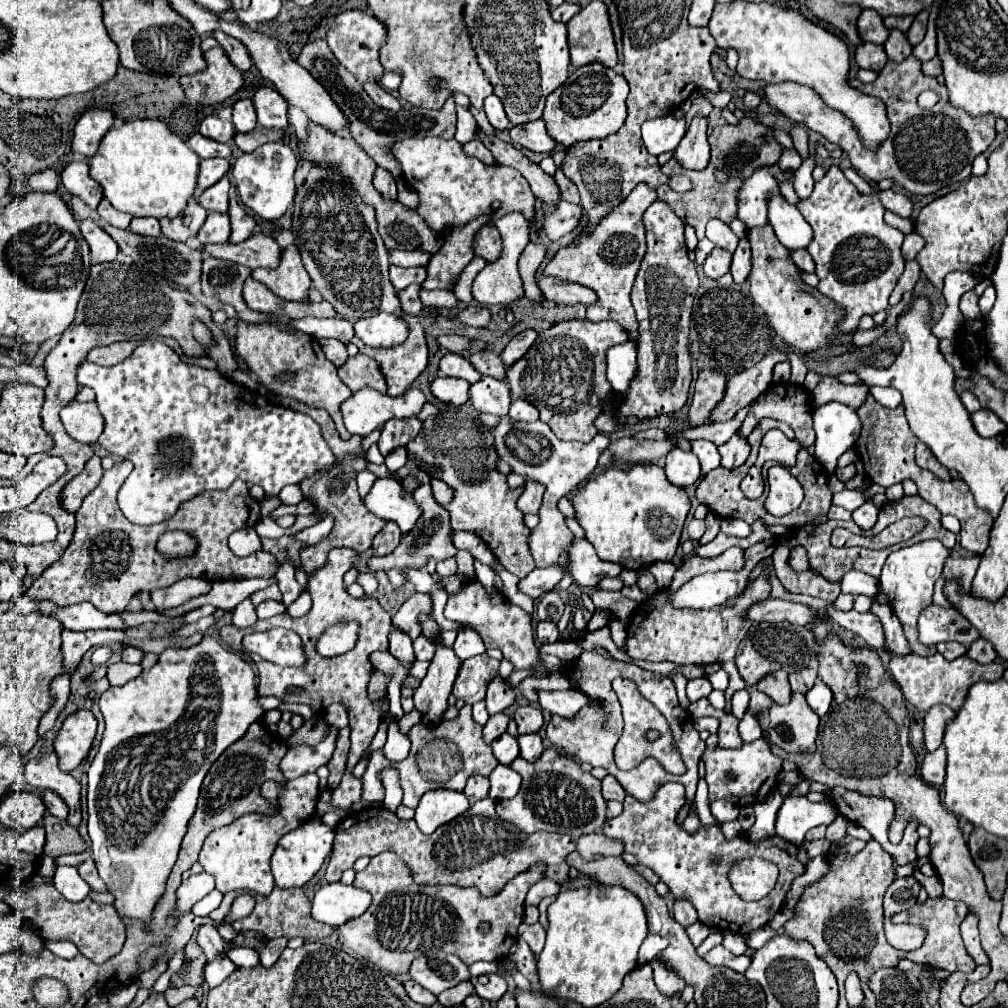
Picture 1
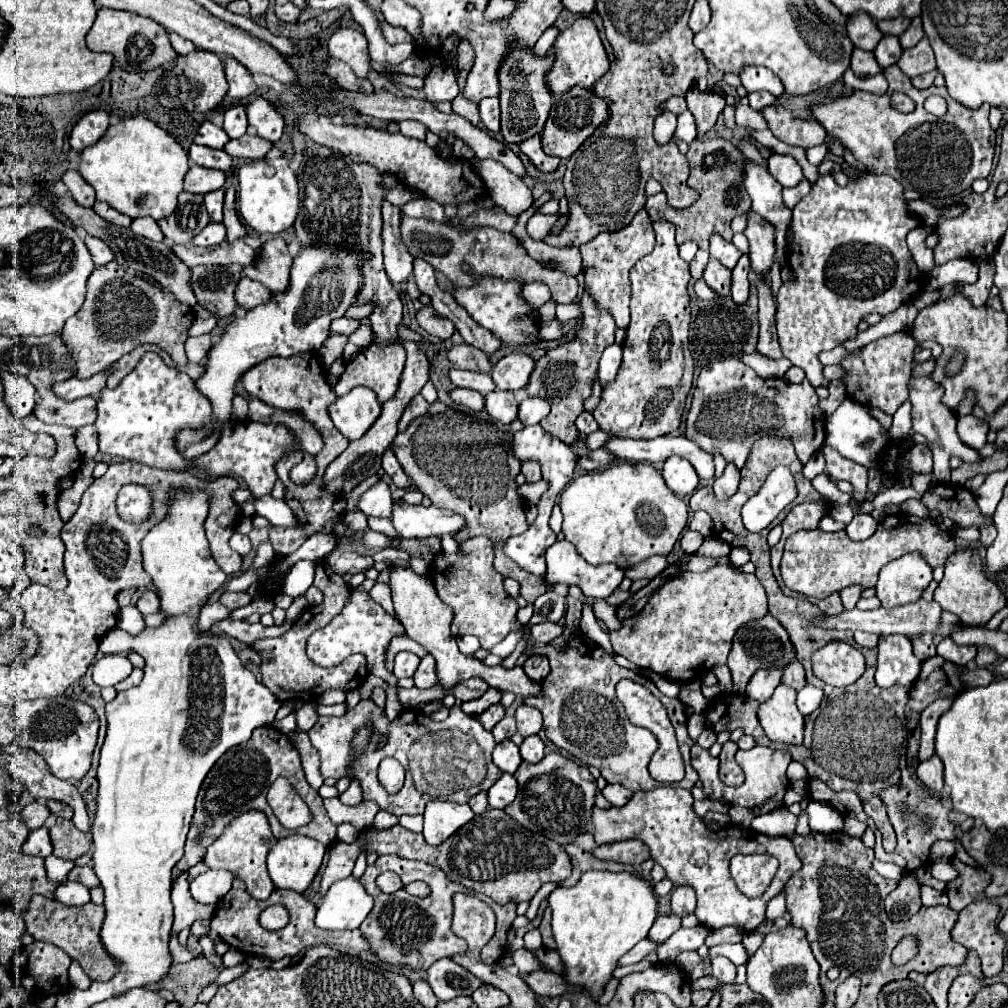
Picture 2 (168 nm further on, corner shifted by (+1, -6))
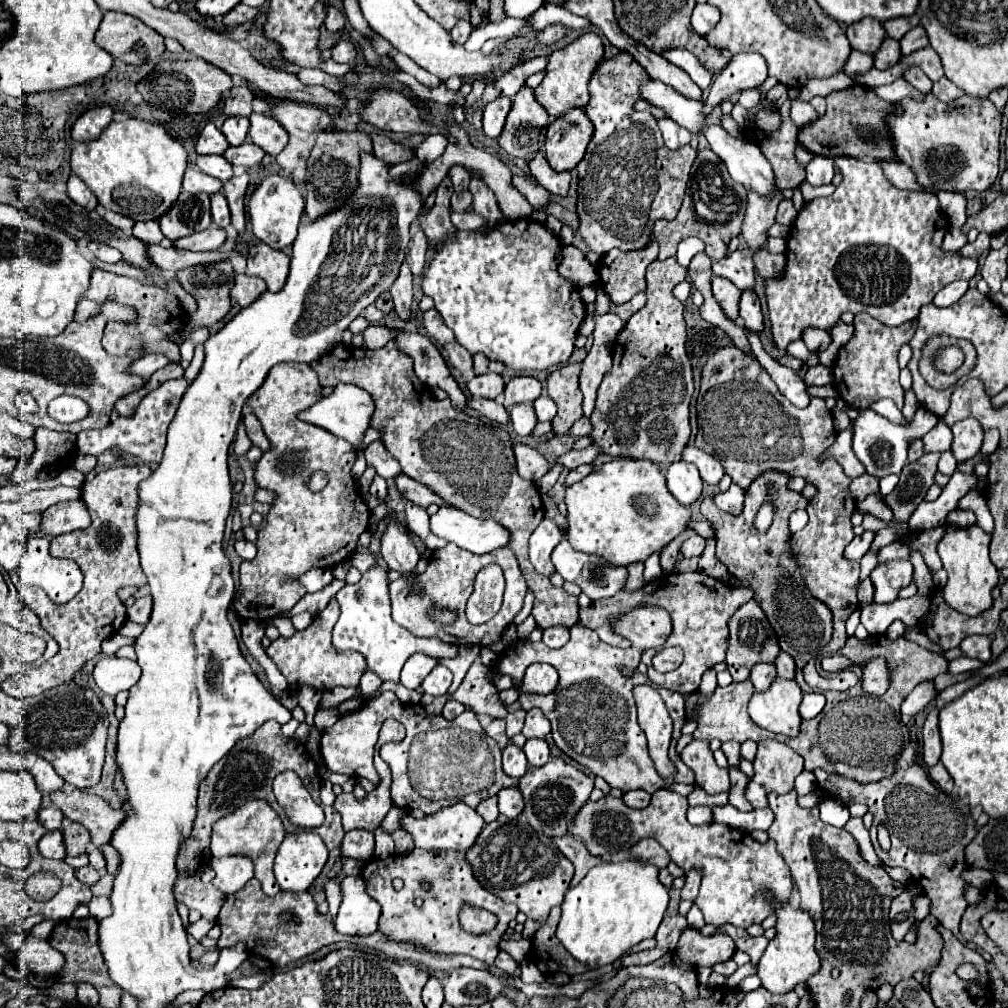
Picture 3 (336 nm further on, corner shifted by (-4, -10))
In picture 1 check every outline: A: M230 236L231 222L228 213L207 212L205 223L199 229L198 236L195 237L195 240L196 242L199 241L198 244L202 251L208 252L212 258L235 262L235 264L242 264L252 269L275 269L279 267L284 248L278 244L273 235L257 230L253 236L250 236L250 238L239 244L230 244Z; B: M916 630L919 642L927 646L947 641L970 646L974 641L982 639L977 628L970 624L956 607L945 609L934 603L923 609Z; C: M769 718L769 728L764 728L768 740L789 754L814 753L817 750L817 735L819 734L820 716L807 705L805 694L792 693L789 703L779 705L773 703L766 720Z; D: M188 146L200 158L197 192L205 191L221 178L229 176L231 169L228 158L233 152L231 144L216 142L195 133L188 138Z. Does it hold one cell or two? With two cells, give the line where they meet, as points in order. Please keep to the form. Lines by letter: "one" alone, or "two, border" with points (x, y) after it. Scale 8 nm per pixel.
A: two, border (228, 242), (208, 243), (200, 246)
B: one
C: one
D: two, border (200, 159), (215, 156), (227, 159)

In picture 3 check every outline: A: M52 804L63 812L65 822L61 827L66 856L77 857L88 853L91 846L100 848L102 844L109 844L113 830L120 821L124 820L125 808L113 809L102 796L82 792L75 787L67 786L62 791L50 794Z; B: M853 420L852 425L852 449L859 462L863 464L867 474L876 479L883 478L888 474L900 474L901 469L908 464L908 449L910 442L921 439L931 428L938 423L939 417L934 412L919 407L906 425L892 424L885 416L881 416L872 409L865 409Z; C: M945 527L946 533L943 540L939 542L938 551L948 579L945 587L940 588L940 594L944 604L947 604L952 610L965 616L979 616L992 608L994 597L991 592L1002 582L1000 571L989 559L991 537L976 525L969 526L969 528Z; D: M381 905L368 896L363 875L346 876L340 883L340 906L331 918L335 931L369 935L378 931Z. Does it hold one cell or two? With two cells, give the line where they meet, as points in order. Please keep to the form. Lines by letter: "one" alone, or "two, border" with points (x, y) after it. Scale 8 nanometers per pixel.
A: two, border (65, 820), (72, 820), (81, 824), (88, 832), (91, 845)
B: one
C: one
D: one

